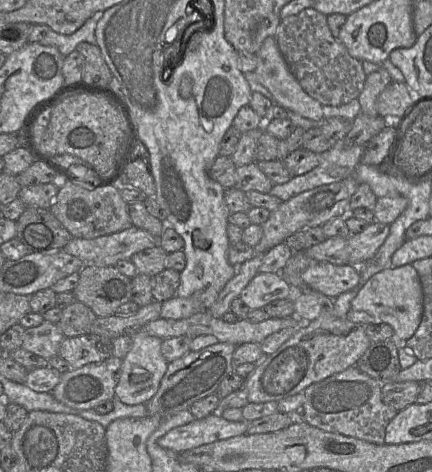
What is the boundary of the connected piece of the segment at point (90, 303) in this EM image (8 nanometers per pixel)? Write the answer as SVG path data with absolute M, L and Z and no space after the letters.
M84 265L73 295L97 317L107 317L116 314L121 305L131 301L131 280L115 266Z

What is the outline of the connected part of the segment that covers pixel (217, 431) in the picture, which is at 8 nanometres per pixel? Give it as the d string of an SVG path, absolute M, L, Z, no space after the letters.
M215 412L173 428L158 440L158 444L164 449L181 453L216 441L245 435L247 429L247 421L228 421Z

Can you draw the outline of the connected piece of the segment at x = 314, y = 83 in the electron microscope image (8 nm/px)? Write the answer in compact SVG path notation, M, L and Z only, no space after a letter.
M310 7L283 18L277 27L275 39L301 87L322 105L341 106L358 98L367 76L362 61L352 57L346 47L333 37L326 15Z

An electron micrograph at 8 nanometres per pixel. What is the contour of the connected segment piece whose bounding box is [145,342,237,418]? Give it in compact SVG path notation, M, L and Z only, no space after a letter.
M218 342L199 351L189 351L168 363L158 391L145 403L149 415L169 418L181 411L188 410L198 400L216 393L222 380L235 369L233 354L236 347L231 343Z

